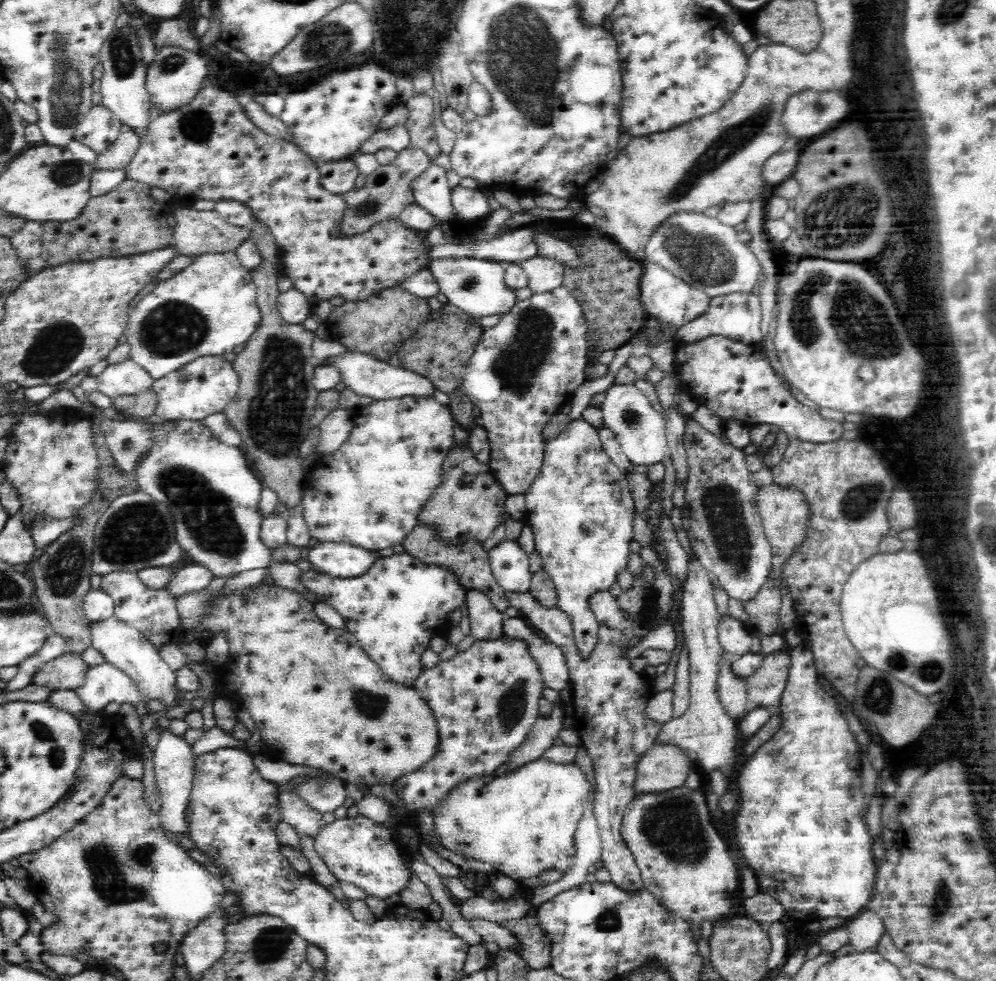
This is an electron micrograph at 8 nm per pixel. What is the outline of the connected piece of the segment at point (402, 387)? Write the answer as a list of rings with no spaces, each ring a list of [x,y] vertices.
[[[348,351],[346,354],[337,355],[327,359],[324,364],[329,364],[340,371],[342,382],[347,388],[360,396],[370,396],[375,401],[385,401],[390,398],[402,397],[431,397],[436,392],[429,379],[415,372],[404,370],[402,367],[390,365],[387,361],[375,359],[366,353]]]

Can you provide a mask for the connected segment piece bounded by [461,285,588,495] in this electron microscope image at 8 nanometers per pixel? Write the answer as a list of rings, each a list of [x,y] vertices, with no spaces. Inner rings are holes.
[[[560,285],[558,288],[542,294],[531,294],[530,298],[517,302],[507,312],[502,315],[500,322],[496,326],[485,329],[479,338],[478,344],[475,346],[475,351],[470,357],[468,366],[466,368],[463,384],[461,385],[470,400],[480,408],[480,420],[482,420],[482,428],[486,431],[486,438],[488,439],[488,447],[490,447],[489,468],[495,474],[495,477],[508,495],[510,494],[525,494],[534,482],[534,479],[539,475],[542,463],[544,462],[545,444],[546,440],[543,437],[543,432],[548,421],[559,412],[560,408],[573,396],[575,389],[581,386],[585,381],[584,368],[587,365],[586,360],[586,319],[582,314],[581,306],[578,305],[577,299],[566,290],[566,287]]]

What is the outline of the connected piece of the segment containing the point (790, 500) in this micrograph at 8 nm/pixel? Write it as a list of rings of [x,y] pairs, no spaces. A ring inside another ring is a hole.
[[[773,483],[768,487],[756,490],[755,493],[756,504],[759,508],[759,516],[763,520],[763,529],[765,535],[770,541],[771,550],[773,551],[772,564],[780,569],[784,569],[784,564],[797,552],[804,540],[809,528],[809,505],[805,502],[805,497],[797,488],[779,487],[777,483]]]

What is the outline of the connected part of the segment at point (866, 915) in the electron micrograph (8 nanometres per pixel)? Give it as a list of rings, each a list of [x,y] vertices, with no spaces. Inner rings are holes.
[[[863,910],[858,916],[848,922],[848,944],[852,952],[861,953],[873,950],[884,931],[885,922],[878,913]]]

